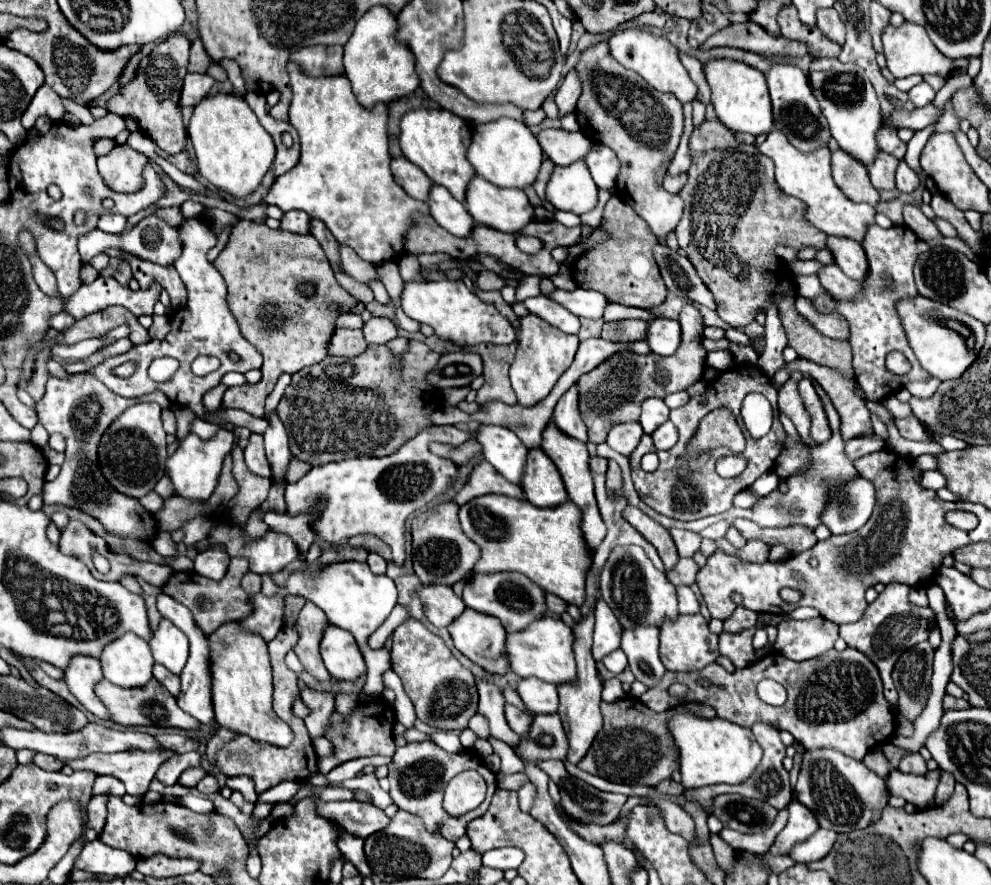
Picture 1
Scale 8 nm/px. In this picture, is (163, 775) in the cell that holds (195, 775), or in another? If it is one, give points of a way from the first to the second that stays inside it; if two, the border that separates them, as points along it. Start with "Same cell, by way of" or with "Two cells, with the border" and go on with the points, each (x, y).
Two cells, with the border (178, 783), (178, 780), (180, 779), (182, 772), (184, 772), (186, 768), (199, 767)

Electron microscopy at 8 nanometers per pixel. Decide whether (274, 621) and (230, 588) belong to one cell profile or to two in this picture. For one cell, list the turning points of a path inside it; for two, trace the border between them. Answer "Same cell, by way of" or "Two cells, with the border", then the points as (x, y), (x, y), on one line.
Two cells, with the border (241, 621), (245, 620), (245, 617), (248, 617), (253, 612), (253, 604), (251, 603), (251, 597)

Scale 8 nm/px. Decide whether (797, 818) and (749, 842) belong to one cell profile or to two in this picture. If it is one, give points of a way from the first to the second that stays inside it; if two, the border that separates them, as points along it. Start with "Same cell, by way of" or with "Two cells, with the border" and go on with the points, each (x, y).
Two cells, with the border (769, 853), (769, 849), (773, 846), (776, 836), (788, 823), (788, 806), (786, 805)

